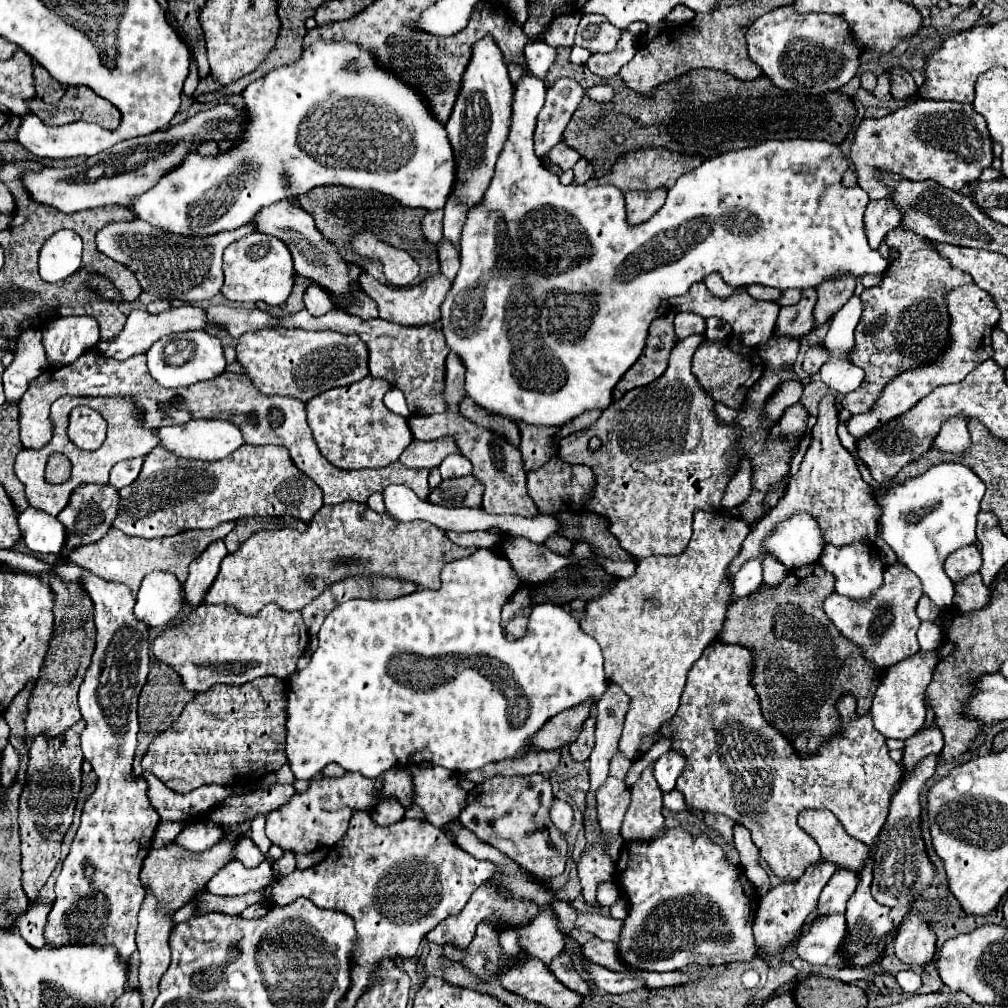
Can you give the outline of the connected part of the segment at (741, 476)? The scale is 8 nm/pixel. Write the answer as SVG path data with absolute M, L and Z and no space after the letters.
M742 461L742 469L734 475L734 479L728 483L726 493L722 497L722 507L730 509L740 505L742 501L746 501L750 497L750 479L752 471L750 471L750 461Z

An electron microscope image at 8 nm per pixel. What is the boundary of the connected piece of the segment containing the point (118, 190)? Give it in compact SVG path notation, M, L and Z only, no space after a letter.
M218 103L212 109L200 111L186 121L172 125L168 129L136 137L130 141L120 141L106 151L100 151L86 159L84 165L68 169L44 167L38 173L26 173L24 183L30 197L38 203L46 203L64 213L76 213L84 209L96 209L106 205L122 205L134 211L134 199L154 187L166 173L180 167L188 153L196 151L204 141L232 139L238 141L242 129L248 125L242 107L232 103Z

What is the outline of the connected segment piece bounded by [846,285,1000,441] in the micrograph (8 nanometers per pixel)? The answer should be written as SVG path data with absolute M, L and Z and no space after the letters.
M976 285L970 287L958 287L948 295L948 311L952 317L952 327L950 327L950 347L946 349L946 355L938 359L938 363L932 363L930 367L920 367L918 371L906 371L904 375L898 375L898 379L890 381L890 401L882 399L874 405L874 411L862 413L862 415L852 415L846 423L848 433L856 441L864 441L870 437L876 429L884 427L892 419L898 419L904 415L908 409L914 407L922 397L932 393L938 385L948 385L948 383L958 383L962 381L976 365L992 357L992 347L990 347L990 331L1000 319L1000 311L990 297L990 293L982 291Z

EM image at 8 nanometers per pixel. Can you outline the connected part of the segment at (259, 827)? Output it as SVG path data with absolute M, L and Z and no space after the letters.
M258 815L251 821L251 831L250 831L250 838L258 845L258 848L264 853L266 860L273 865L274 860L271 859L268 855L268 850L272 845L271 841L267 839L265 835L265 821L266 817L263 815Z

